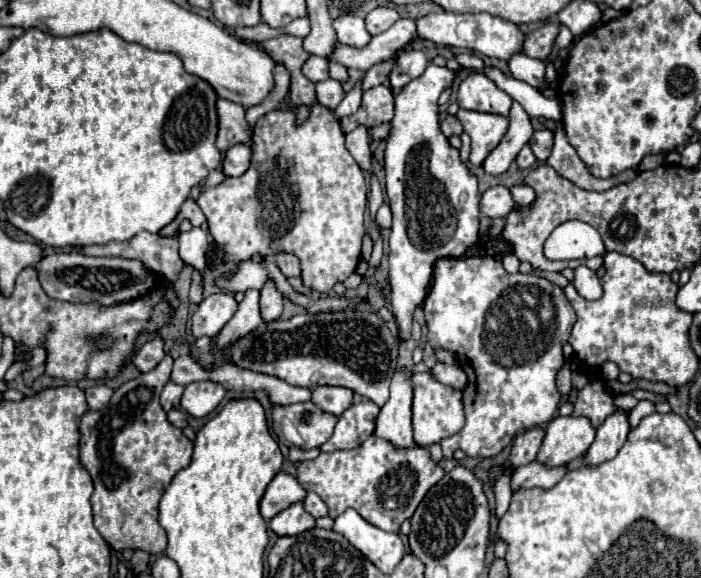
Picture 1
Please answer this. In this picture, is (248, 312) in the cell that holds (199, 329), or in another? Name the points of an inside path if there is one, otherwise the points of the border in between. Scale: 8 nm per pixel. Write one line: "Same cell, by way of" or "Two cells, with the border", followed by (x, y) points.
Two cells, with the border (213, 339), (235, 315), (235, 312), (238, 310), (238, 304)

